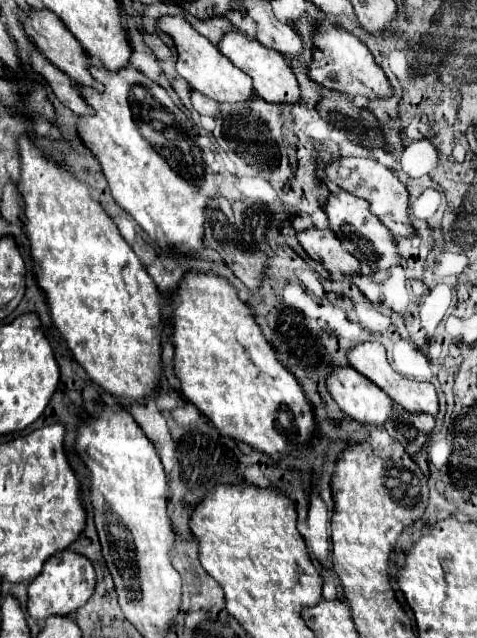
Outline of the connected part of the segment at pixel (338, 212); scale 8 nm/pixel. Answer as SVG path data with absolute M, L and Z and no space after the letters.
M333 190L329 200L327 200L325 214L329 218L331 230L337 234L337 238L343 244L343 248L347 252L351 252L355 258L359 258L363 264L373 266L373 268L381 268L381 270L389 270L393 266L401 266L403 264L403 258L397 254L397 244L393 240L393 234L369 210L367 200L357 198L353 194L347 194L343 190L337 190L337 192Z

